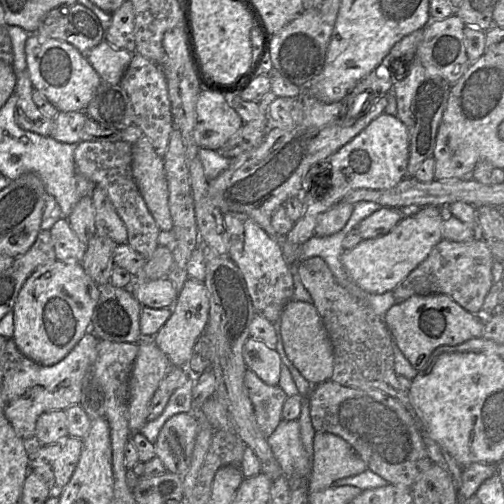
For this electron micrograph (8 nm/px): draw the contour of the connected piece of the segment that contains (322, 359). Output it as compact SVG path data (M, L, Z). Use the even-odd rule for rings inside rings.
M290 300L282 310L279 325L285 354L301 375L313 385L331 379L334 367L333 347L315 306Z

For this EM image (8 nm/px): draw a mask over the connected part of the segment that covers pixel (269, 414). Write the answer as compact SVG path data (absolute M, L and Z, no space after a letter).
M249 369L245 373L244 382L253 404L257 425L264 437L268 438L282 420L282 408L287 395L278 385L264 383Z

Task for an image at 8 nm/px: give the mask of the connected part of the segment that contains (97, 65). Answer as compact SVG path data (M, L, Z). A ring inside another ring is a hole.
M105 39L86 54L102 81L114 85L120 84L132 57L133 53L116 48Z

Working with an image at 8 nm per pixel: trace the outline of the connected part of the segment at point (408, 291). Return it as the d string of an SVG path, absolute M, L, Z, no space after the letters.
M479 236L467 242L442 238L428 256L392 291L396 303L415 295L445 294L465 310L480 316L485 297L494 285L492 266L494 256Z

